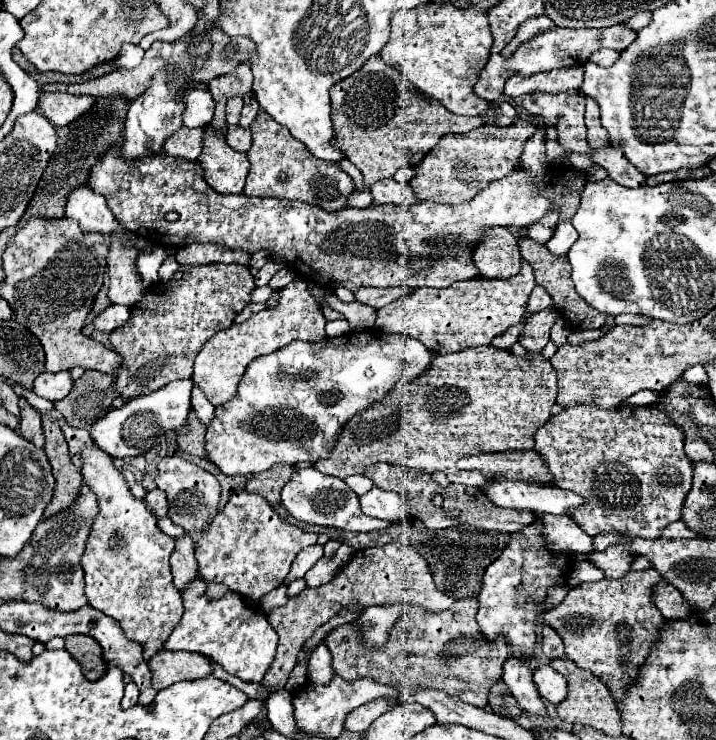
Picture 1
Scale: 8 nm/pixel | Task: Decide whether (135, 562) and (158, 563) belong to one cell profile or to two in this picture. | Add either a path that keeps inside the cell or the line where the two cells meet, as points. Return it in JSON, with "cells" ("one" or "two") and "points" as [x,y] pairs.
{"cells":"one","points":[[147,563]]}

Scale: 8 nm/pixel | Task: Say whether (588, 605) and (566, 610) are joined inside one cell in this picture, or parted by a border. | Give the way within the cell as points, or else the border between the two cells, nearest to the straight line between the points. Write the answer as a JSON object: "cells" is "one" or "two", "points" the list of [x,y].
{"cells":"one","points":[[577,608]]}

